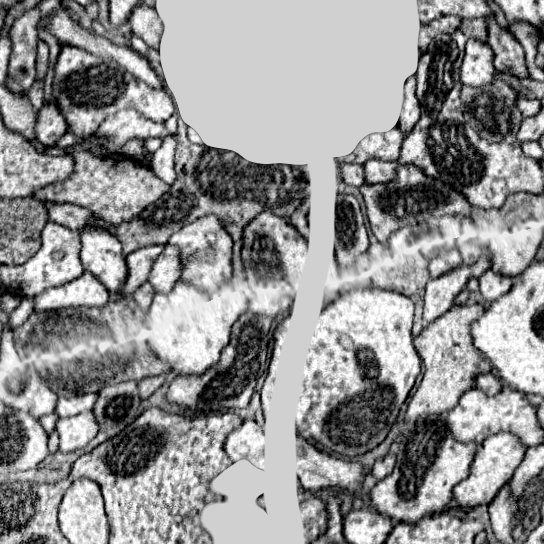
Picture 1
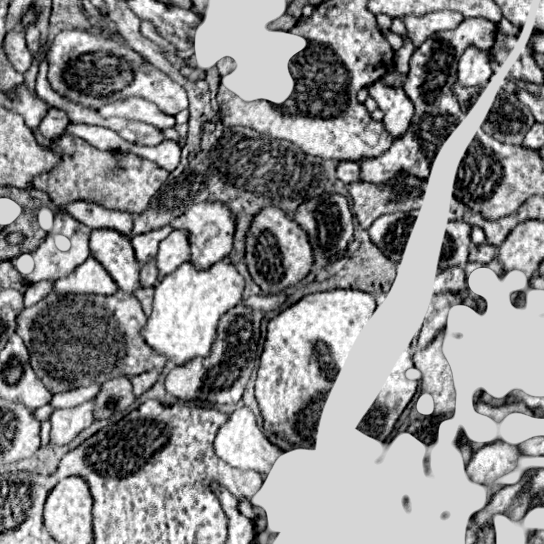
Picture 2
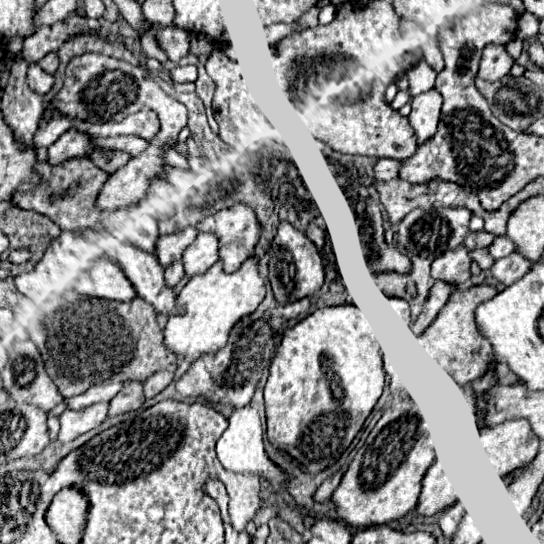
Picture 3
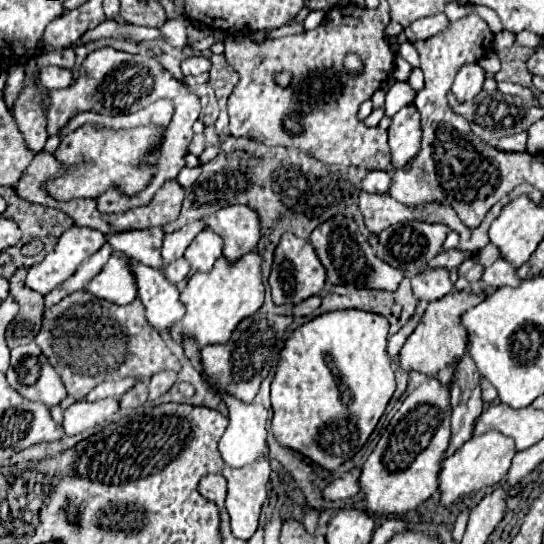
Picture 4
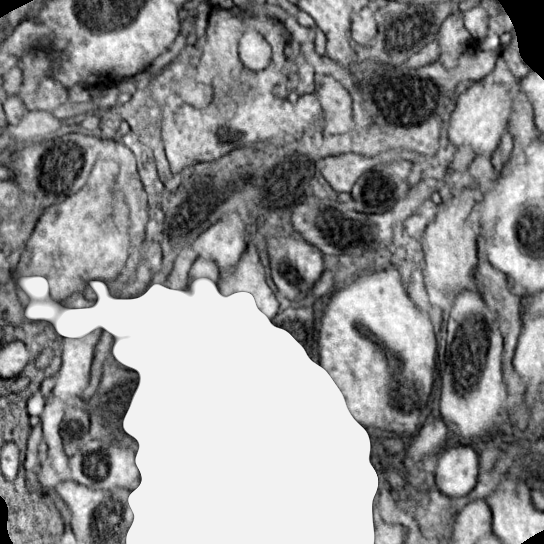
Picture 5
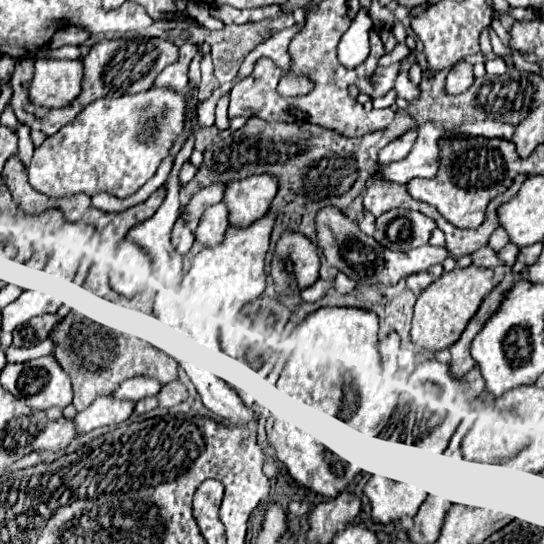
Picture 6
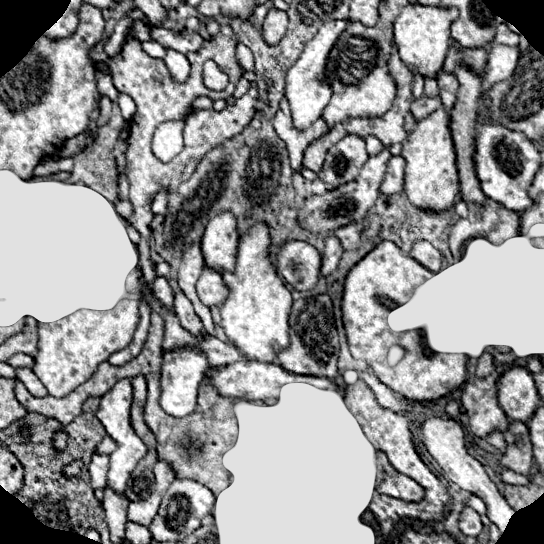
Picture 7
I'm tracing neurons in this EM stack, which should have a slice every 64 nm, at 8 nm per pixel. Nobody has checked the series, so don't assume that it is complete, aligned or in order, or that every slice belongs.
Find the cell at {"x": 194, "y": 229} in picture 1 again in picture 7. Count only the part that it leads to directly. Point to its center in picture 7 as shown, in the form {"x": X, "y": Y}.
{"x": 220, "y": 242}

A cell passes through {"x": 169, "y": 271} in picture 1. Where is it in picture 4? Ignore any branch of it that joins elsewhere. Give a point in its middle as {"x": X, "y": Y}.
{"x": 204, "y": 252}

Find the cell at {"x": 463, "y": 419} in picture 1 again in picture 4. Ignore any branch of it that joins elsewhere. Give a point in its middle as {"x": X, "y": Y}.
{"x": 528, "y": 427}

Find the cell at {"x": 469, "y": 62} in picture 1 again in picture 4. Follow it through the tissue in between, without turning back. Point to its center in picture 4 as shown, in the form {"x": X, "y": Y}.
{"x": 468, "y": 83}

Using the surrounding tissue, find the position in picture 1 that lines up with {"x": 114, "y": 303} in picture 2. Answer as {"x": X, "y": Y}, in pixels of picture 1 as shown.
{"x": 109, "y": 314}

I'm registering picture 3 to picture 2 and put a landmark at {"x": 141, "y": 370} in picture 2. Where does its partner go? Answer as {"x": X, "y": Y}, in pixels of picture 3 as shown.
{"x": 151, "y": 374}

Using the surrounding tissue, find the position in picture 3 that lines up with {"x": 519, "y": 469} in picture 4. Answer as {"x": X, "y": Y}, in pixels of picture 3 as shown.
{"x": 542, "y": 456}

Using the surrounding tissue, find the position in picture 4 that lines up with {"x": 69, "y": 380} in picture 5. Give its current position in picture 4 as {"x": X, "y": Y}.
{"x": 42, "y": 279}

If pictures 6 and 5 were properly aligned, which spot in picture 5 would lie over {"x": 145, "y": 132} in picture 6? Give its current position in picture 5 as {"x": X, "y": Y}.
{"x": 104, "y": 220}

